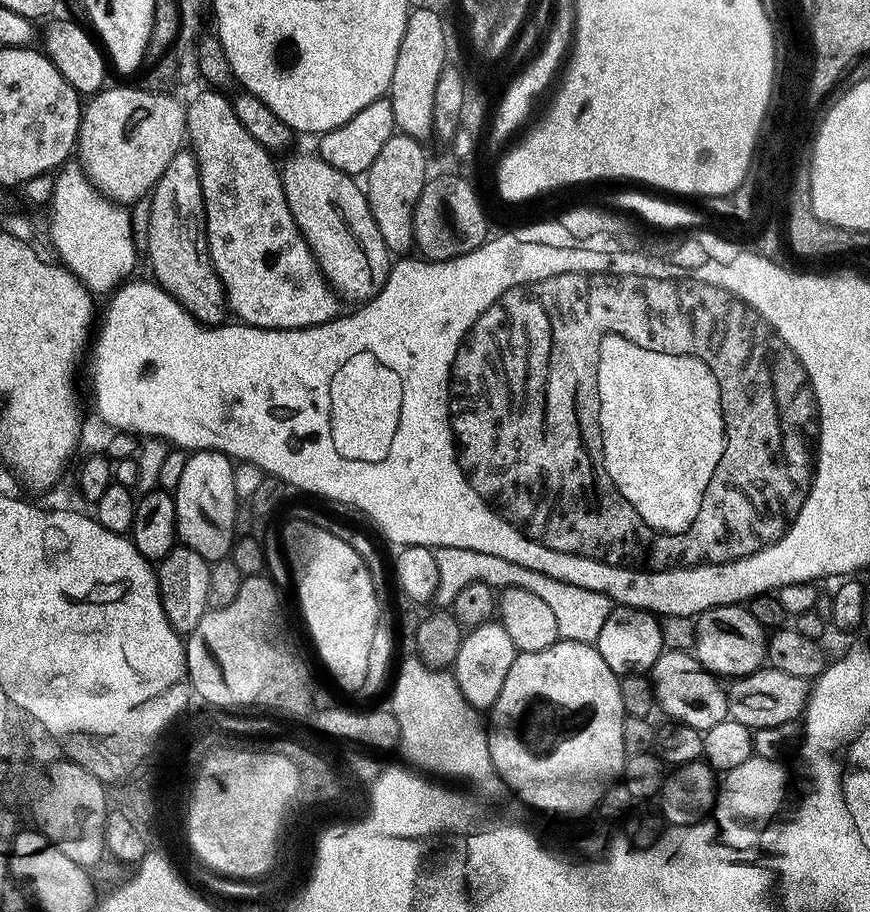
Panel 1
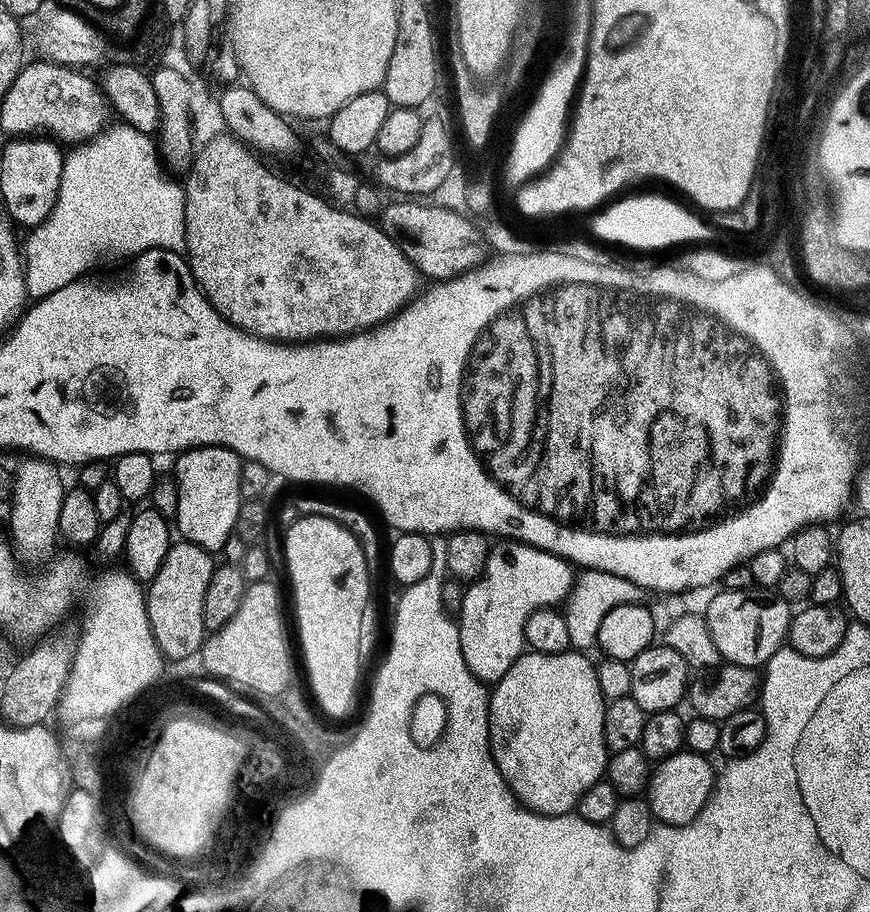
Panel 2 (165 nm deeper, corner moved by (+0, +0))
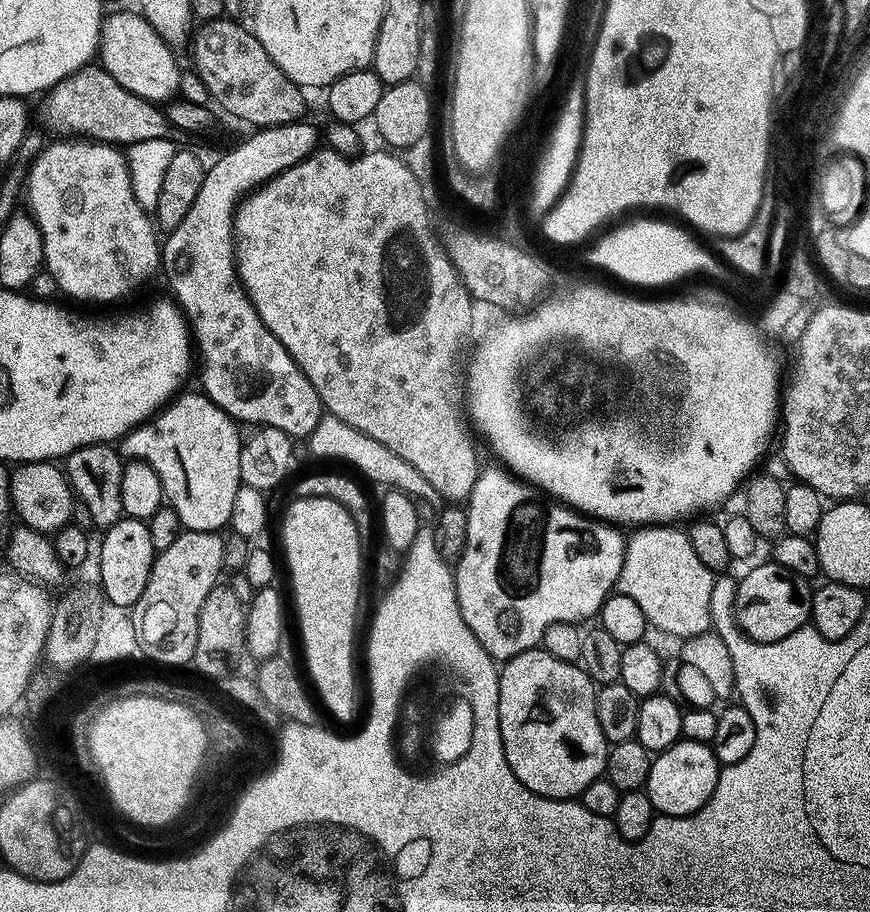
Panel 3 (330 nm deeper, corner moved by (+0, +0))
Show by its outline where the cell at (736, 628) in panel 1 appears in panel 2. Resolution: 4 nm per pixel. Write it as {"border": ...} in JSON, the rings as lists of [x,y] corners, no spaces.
{"border":[[[713,590],[703,597],[704,605],[698,608],[698,613],[721,665],[756,670],[760,668],[759,664],[767,665],[780,648],[780,631],[786,616],[780,613],[781,605],[772,604],[768,596],[771,595],[760,590]]]}

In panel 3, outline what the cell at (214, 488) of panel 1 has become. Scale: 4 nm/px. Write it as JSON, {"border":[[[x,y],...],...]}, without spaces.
{"border":[[[203,394],[175,397],[159,414],[133,428],[123,437],[123,451],[129,457],[144,460],[158,474],[164,487],[165,501],[175,510],[181,525],[189,532],[220,532],[231,518],[232,496],[242,484],[239,474],[239,454],[242,445],[241,429],[237,421],[226,415],[220,407]]]}

